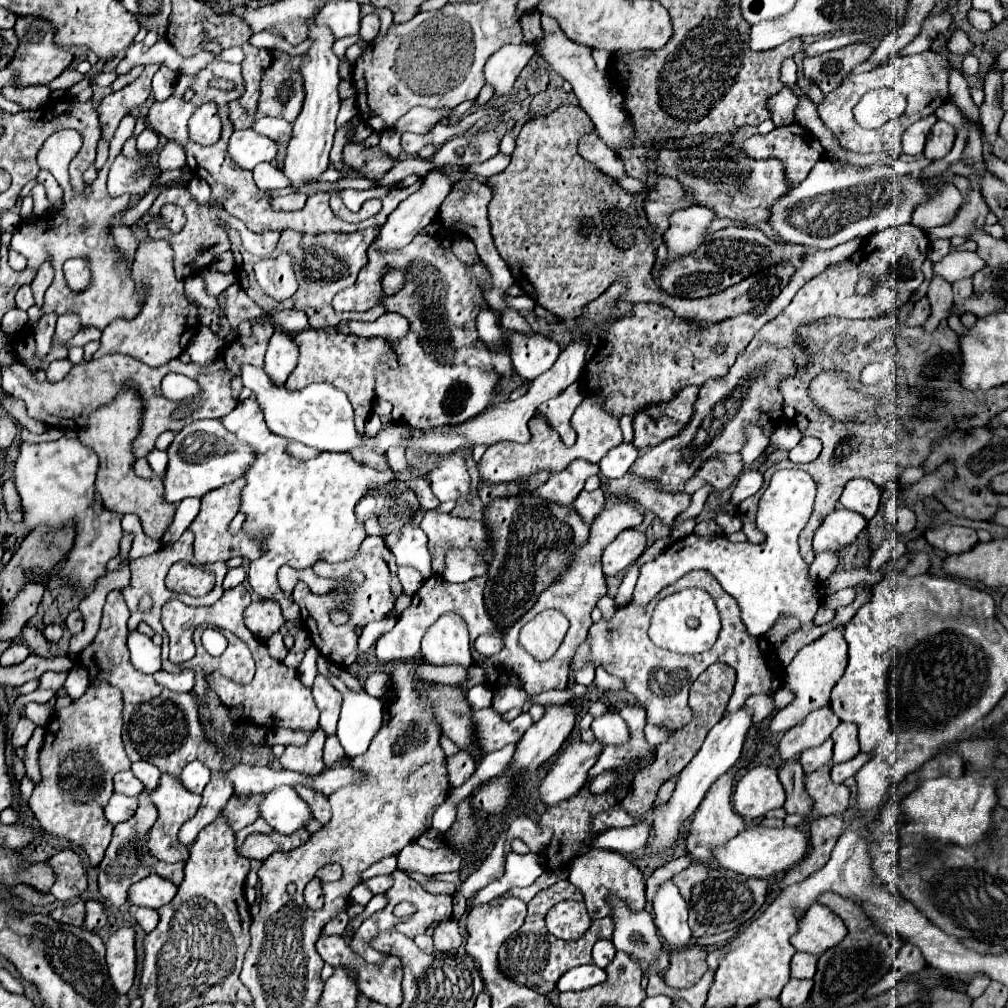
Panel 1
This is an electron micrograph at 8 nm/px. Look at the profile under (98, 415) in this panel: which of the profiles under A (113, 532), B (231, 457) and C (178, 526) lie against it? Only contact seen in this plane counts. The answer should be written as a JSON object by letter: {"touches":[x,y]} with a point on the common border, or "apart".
{"A":{"touches":[98,462]},"B":{"touches":[163,495]},"C":{"touches":[170,523]}}

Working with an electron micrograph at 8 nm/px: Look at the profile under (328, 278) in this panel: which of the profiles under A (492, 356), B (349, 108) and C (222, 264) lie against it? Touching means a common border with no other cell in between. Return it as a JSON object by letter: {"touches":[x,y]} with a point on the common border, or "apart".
{"A":{"touches":[351,285]},"B":"apart","C":{"touches":[235,259]}}

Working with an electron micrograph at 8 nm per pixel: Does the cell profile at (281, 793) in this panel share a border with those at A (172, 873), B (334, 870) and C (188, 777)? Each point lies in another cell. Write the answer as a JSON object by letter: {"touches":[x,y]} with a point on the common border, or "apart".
{"A":"apart","B":"apart","C":"apart"}

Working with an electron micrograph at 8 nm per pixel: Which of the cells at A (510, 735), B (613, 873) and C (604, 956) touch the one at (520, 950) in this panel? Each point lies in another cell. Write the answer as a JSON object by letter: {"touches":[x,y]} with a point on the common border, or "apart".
{"A":"apart","B":{"touches":[577,888]},"C":{"touches":[593,946]}}

